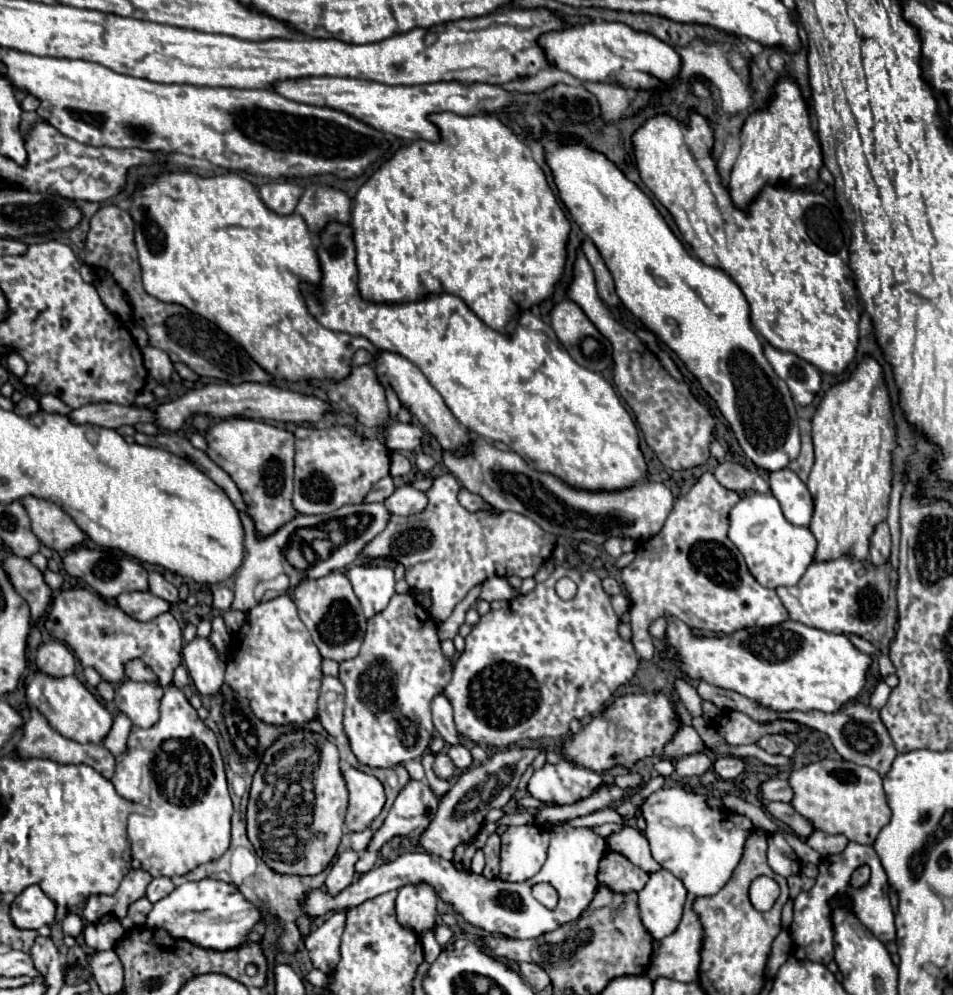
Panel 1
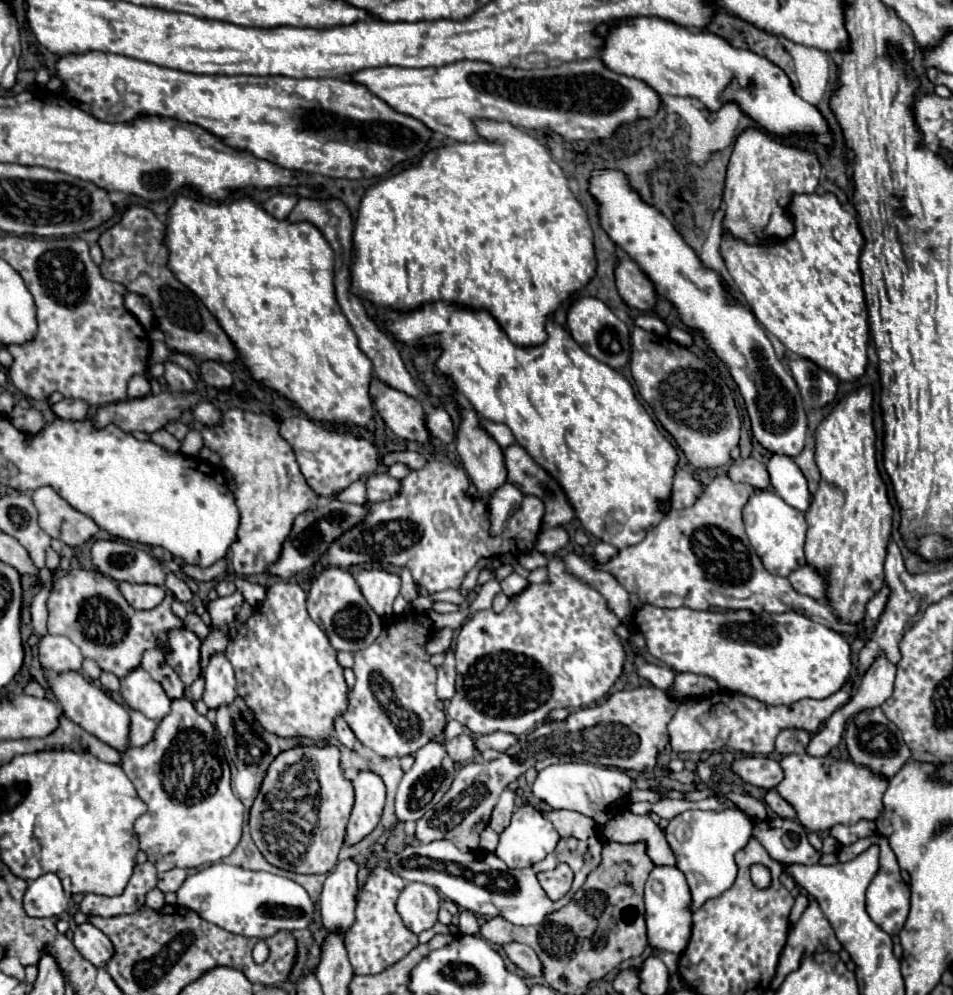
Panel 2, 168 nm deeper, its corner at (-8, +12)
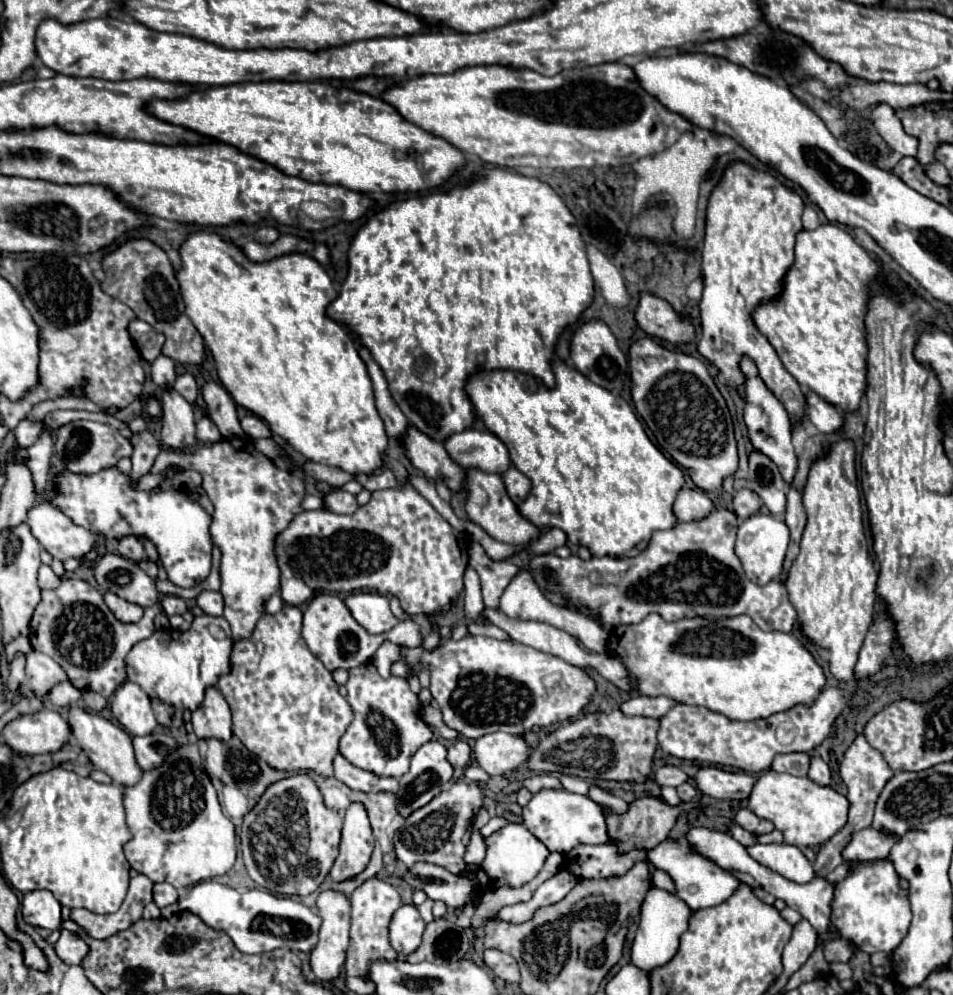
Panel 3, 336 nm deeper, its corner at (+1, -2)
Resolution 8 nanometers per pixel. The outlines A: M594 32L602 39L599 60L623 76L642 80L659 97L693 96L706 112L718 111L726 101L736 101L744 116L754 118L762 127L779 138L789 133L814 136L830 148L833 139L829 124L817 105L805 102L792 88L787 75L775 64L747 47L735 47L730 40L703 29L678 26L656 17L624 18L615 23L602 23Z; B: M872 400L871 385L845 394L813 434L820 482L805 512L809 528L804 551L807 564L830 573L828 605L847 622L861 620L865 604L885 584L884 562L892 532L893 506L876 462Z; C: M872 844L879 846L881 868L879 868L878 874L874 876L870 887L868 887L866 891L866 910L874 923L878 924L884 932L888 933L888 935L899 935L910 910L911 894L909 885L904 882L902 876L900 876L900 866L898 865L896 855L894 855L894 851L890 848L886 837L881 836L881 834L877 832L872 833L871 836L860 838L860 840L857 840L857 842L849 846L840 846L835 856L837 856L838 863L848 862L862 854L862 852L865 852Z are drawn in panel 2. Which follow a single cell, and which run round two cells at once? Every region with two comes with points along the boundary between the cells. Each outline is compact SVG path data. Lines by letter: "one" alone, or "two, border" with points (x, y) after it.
A: one
B: one
C: one

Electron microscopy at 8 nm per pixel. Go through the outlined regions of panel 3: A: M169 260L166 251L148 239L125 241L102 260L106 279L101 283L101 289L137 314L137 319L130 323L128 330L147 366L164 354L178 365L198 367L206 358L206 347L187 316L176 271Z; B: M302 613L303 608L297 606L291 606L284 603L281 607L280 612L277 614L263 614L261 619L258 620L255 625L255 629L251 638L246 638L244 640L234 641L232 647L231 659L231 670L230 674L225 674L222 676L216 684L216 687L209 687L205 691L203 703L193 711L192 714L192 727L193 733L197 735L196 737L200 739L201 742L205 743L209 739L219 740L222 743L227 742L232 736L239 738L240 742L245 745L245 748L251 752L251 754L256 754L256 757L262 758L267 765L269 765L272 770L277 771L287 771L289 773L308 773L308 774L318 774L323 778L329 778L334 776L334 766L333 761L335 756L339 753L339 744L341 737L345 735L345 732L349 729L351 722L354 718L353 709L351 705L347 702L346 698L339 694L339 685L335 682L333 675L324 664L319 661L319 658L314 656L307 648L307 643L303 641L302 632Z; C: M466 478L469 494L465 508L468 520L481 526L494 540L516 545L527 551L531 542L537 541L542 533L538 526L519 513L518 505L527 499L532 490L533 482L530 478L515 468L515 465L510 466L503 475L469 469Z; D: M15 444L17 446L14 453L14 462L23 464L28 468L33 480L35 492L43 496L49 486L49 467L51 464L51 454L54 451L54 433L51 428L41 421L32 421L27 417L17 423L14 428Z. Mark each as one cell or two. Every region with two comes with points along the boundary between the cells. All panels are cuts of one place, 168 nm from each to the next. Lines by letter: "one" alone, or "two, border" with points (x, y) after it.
A: two, border (137, 319), (140, 318), (146, 321), (163, 336), (162, 353)
B: two, border (216, 686), (231, 712), (231, 730), (234, 734)
C: two, border (502, 475), (501, 479), (506, 494), (517, 505)
D: two, border (42, 422), (35, 439), (29, 445), (17, 447)

